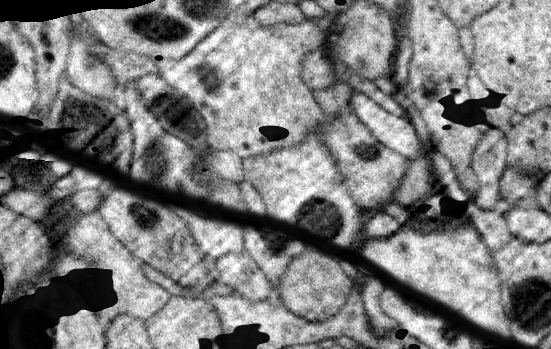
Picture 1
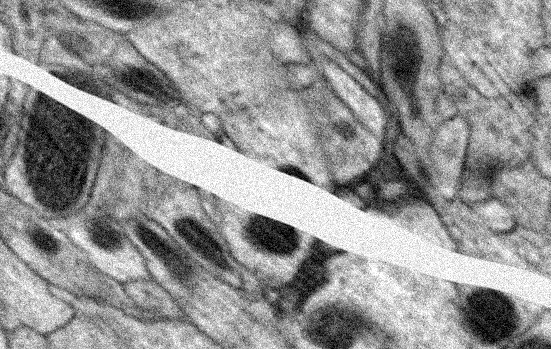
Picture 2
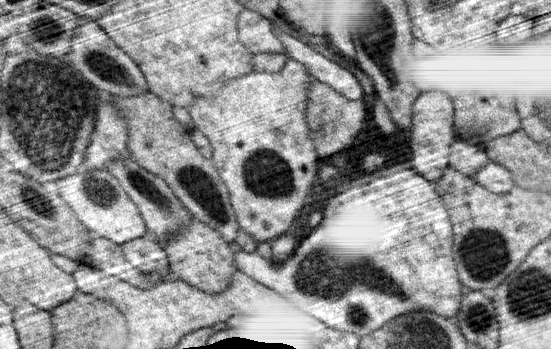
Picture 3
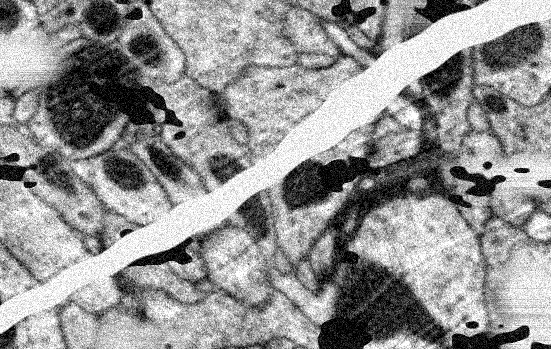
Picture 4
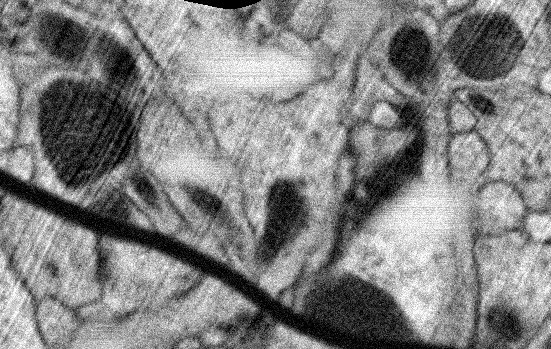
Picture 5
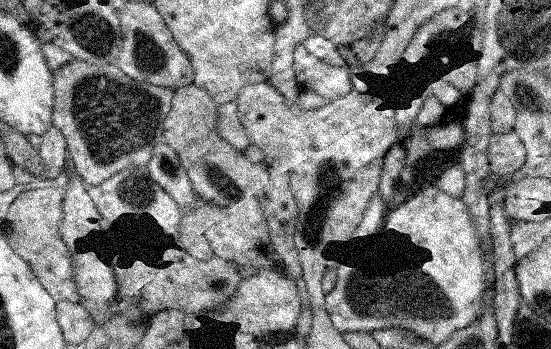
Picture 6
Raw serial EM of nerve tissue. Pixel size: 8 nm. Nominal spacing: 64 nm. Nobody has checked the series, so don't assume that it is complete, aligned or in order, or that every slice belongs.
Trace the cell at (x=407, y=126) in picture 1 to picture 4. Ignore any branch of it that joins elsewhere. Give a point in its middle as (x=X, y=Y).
(x=407, y=111)

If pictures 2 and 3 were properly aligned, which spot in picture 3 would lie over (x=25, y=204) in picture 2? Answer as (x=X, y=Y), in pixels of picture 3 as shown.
(x=19, y=170)

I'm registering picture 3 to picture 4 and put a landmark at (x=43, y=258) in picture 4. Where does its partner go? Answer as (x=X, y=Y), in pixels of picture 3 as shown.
(x=10, y=275)

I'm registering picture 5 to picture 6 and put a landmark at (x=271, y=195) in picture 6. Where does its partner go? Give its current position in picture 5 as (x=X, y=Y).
(x=227, y=220)

